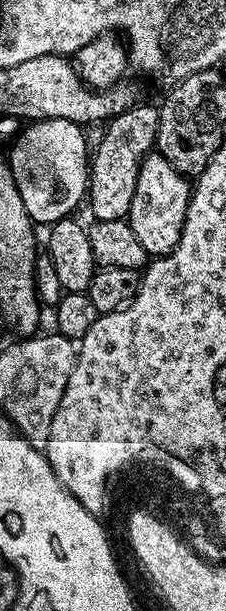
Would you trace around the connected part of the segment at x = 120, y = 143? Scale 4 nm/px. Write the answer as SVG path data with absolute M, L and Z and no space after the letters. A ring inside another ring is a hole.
M135 103L133 108L124 110L120 115L114 116L105 125L106 136L98 144L98 149L93 149L88 160L88 204L90 200L91 217L94 220L112 222L113 220L126 220L132 206L132 194L136 190L136 178L138 177L138 166L140 163L140 151L138 144L130 136L142 136L142 144L146 150L153 149L158 139L158 108L155 105Z

